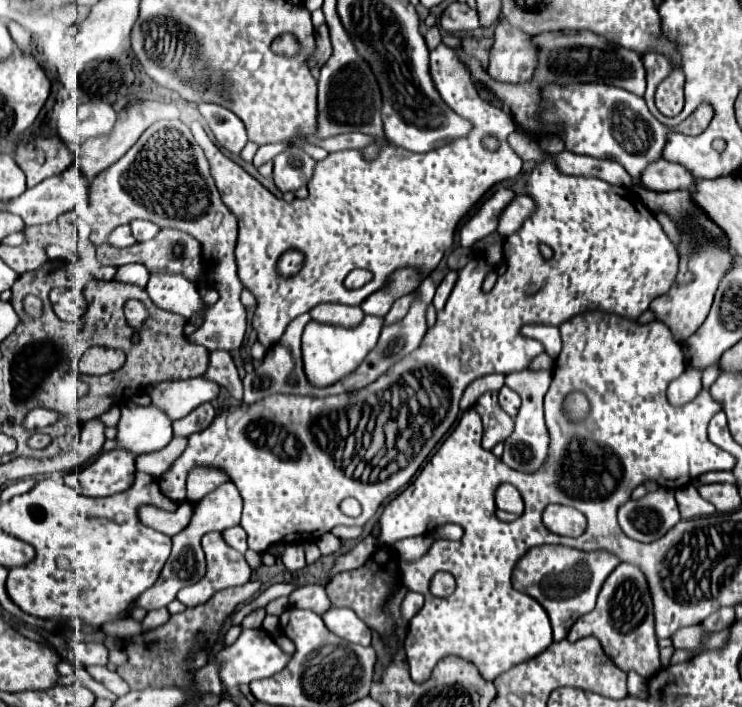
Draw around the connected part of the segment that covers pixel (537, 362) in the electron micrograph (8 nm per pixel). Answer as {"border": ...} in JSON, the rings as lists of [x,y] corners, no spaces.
{"border":[[[541,353],[539,357],[535,357],[529,365],[531,371],[541,371],[541,369],[551,369],[553,367],[553,359],[547,353]]]}

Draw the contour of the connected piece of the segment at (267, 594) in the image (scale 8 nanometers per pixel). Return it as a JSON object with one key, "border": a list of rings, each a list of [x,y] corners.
{"border":[[[275,583],[275,585],[267,587],[257,599],[253,599],[253,601],[251,601],[249,605],[245,605],[239,613],[235,613],[233,625],[239,625],[241,619],[243,619],[249,611],[253,611],[253,609],[257,609],[257,607],[265,607],[269,601],[273,601],[273,599],[277,599],[277,597],[281,597],[281,595],[289,595],[293,589],[295,589],[295,585],[291,585],[291,583]]]}

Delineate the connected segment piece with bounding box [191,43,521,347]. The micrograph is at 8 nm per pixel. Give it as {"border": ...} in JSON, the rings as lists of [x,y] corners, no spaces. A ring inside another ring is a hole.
{"border":[[[441,43],[435,51],[431,51],[431,77],[443,101],[455,113],[459,113],[461,117],[473,123],[475,129],[469,133],[469,137],[455,139],[449,145],[429,151],[429,153],[411,153],[411,151],[405,151],[401,147],[387,143],[381,149],[379,157],[371,163],[365,161],[359,151],[329,153],[327,159],[317,163],[313,179],[309,181],[309,197],[303,201],[295,199],[293,203],[285,203],[283,199],[277,199],[257,179],[253,179],[237,163],[233,163],[229,157],[225,157],[219,151],[219,147],[207,137],[201,123],[191,125],[191,133],[209,161],[209,169],[219,189],[221,201],[237,217],[237,225],[239,225],[239,237],[237,237],[237,247],[235,247],[237,275],[241,283],[257,299],[253,329],[257,331],[257,337],[263,343],[263,347],[275,345],[275,341],[279,341],[279,337],[283,335],[285,327],[297,315],[311,311],[319,303],[361,305],[361,301],[369,297],[371,293],[375,293],[377,289],[381,289],[387,283],[389,275],[399,267],[415,265],[421,271],[435,269],[435,265],[441,263],[445,251],[453,247],[455,229],[459,221],[471,211],[471,207],[493,185],[519,175],[521,157],[507,143],[507,135],[515,131],[511,117],[507,117],[503,109],[497,109],[479,97],[475,83],[471,79],[471,73],[455,49]],[[485,137],[495,137],[499,143],[499,149],[497,151],[485,149],[481,143]],[[289,249],[297,249],[305,255],[303,267],[293,277],[281,277],[277,273],[277,261]],[[353,269],[371,271],[373,281],[369,281],[361,289],[347,289],[343,285],[343,279]]]}

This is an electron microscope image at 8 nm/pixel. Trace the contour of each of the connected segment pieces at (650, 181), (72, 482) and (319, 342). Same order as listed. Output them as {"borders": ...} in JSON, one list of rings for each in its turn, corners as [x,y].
{"borders":[[[[659,159],[645,167],[641,181],[647,189],[653,191],[675,191],[675,189],[693,189],[695,177],[687,173],[679,163]]],[[[125,449],[101,453],[91,465],[65,473],[65,483],[87,497],[107,497],[133,485],[135,455]]],[[[367,315],[361,321],[361,325],[355,329],[309,321],[303,331],[303,369],[307,379],[317,387],[329,387],[339,379],[343,379],[345,375],[353,373],[367,357],[367,353],[377,345],[381,327],[383,327],[383,319],[373,315]]]]}

